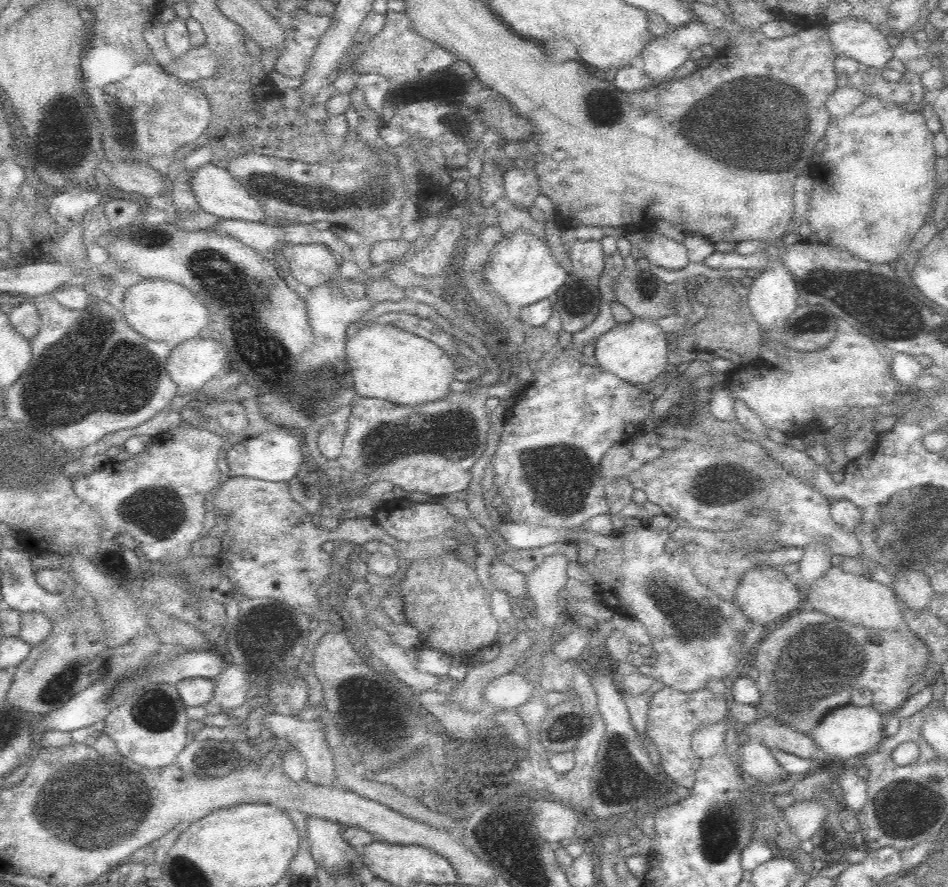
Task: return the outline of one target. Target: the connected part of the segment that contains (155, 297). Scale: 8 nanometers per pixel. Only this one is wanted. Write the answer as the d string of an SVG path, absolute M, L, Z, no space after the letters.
M142 280L128 288L124 296L124 314L126 322L146 336L152 342L168 342L168 344L182 344L192 338L204 336L206 328L210 328L212 314L210 310L184 286L170 282L170 280Z

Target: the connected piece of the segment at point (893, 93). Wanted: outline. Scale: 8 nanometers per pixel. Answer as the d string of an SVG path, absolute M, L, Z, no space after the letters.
M892 58L884 70L898 70L904 74L900 82L888 82L882 76L880 68L866 68L860 66L860 72L848 78L850 88L864 92L866 98L878 98L882 102L896 102L896 104L906 104L922 108L926 102L926 90L922 88L922 78L914 72L910 72L898 58Z

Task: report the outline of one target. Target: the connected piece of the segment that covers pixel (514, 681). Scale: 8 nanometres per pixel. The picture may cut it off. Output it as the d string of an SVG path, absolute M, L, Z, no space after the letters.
M508 672L502 678L496 678L486 684L484 700L492 708L516 708L520 704L526 704L528 698L534 696L534 686L522 672Z

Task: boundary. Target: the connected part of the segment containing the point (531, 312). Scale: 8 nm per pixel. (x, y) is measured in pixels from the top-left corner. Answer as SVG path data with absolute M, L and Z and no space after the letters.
M518 228L510 236L504 236L504 240L496 246L490 246L490 250L492 254L488 256L488 264L482 270L484 282L496 294L500 294L500 298L518 314L524 326L528 324L526 328L546 326L554 314L550 296L556 294L568 278L564 268L560 268L560 264L554 260L548 240L536 240L528 230Z

